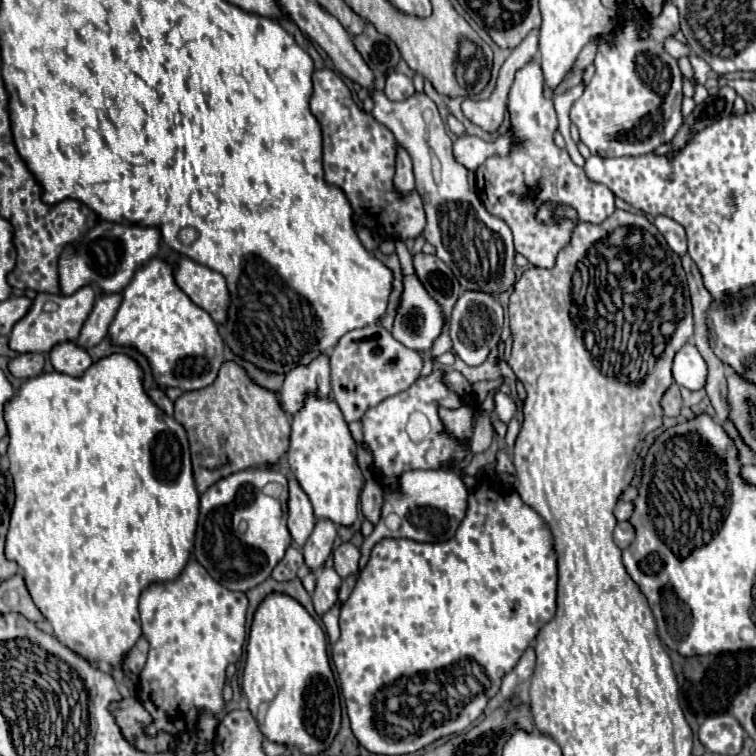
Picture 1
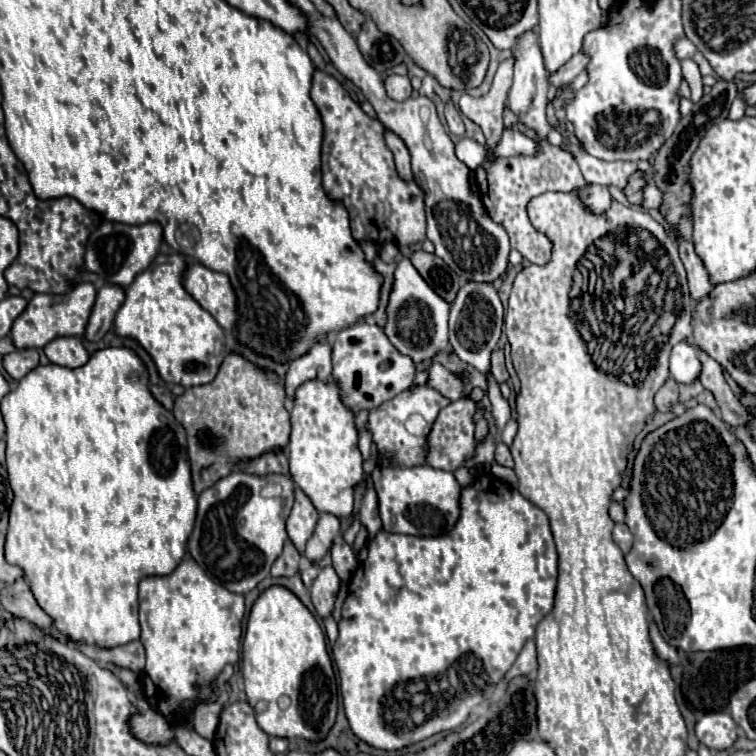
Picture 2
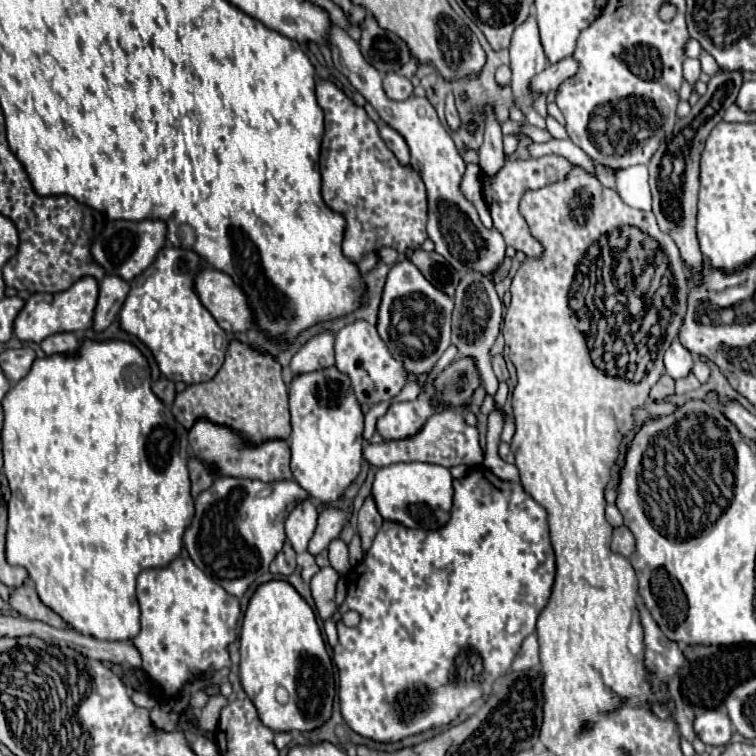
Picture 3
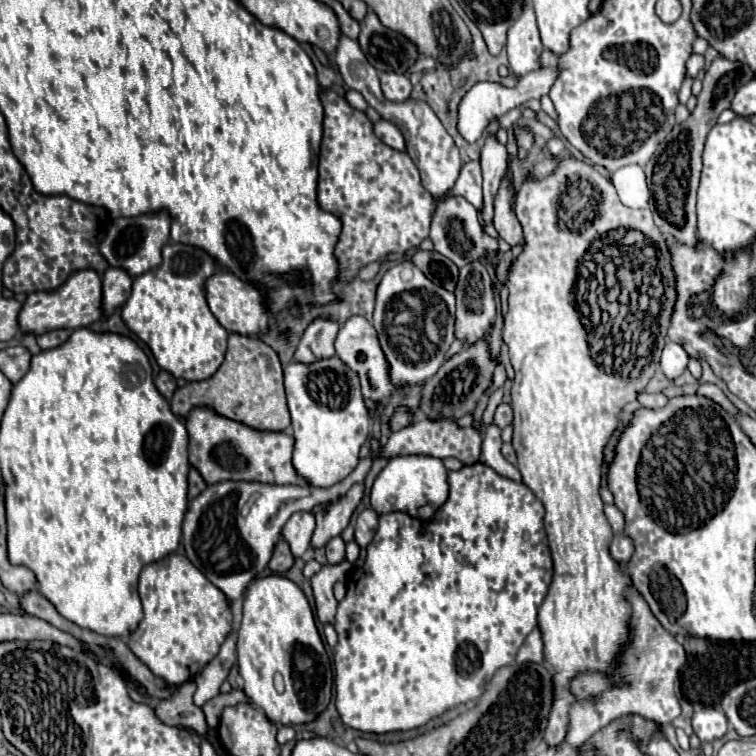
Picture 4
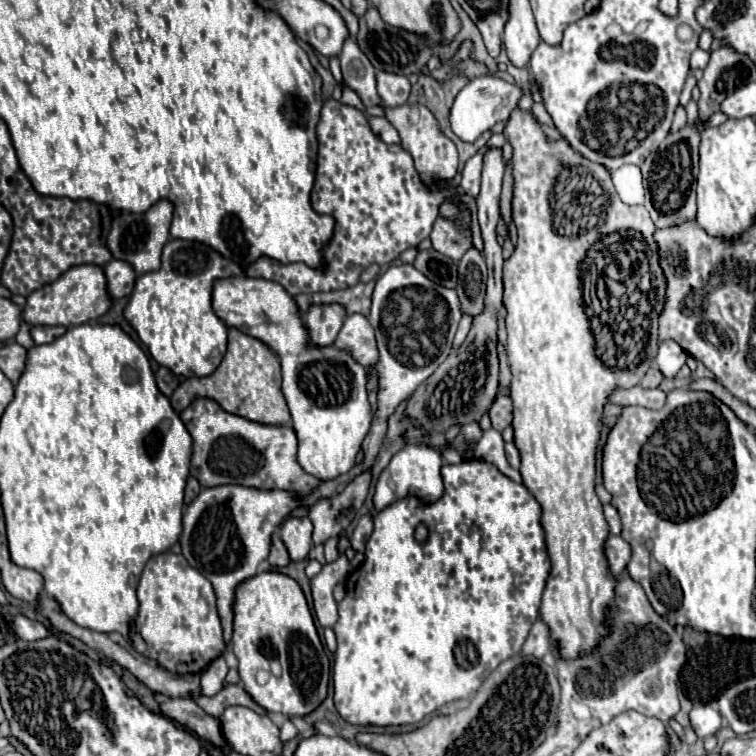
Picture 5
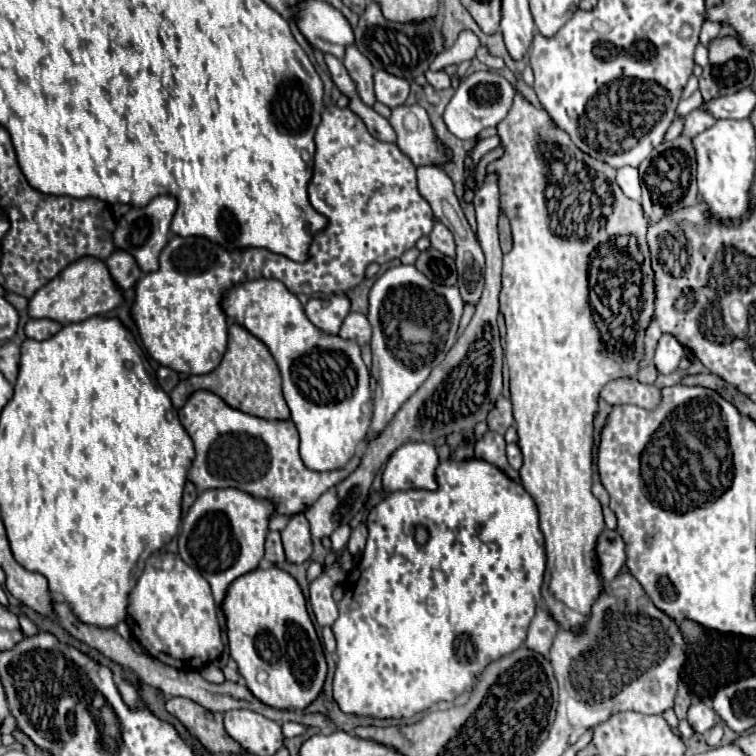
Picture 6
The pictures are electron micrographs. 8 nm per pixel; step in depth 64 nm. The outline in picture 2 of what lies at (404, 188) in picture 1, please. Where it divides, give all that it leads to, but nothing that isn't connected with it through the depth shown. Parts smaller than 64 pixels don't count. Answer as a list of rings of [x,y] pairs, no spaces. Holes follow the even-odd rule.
[[[387,129],[384,133],[384,138],[387,146],[394,155],[398,176],[400,176],[404,182],[410,182],[410,180],[413,179],[413,173],[411,169],[411,157],[406,145],[398,136]]]

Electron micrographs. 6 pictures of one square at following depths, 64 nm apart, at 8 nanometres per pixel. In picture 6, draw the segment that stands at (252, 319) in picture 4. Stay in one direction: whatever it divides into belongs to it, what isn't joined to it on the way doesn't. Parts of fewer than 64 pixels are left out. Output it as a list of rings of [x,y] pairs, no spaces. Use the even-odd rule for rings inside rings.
[[[246,280],[234,284],[234,288],[222,294],[220,302],[224,314],[232,318],[236,324],[244,326],[250,334],[260,338],[274,360],[278,362],[282,374],[282,390],[292,412],[292,422],[300,434],[300,458],[306,468],[316,472],[340,470],[348,464],[348,460],[356,454],[356,446],[364,440],[370,420],[372,420],[372,402],[370,402],[370,374],[362,362],[360,346],[352,340],[342,340],[340,336],[322,334],[314,324],[306,318],[300,300],[288,292],[288,288],[280,280]]]

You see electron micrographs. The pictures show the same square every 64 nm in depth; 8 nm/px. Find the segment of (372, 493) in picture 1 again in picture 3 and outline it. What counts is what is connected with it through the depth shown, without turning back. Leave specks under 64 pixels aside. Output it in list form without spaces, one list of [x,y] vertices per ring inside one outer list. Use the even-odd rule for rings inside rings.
[[[368,496],[368,498],[364,500],[360,512],[358,512],[358,532],[360,532],[360,536],[362,536],[362,548],[364,548],[364,550],[370,548],[370,544],[372,544],[376,532],[380,530],[382,522],[384,522],[384,520],[382,520],[382,516],[378,514],[378,508],[376,508],[372,496]]]

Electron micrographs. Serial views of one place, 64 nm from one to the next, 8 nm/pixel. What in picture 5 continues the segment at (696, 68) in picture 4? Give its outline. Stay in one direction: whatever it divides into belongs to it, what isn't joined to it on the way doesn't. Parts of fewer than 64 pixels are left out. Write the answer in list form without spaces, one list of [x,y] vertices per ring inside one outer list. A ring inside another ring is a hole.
[[[696,48],[696,50],[692,52],[692,58],[690,58],[690,68],[692,68],[692,70],[696,70],[696,68],[706,68],[708,58],[710,58],[710,54],[708,54],[708,52],[704,52],[704,50]]]

